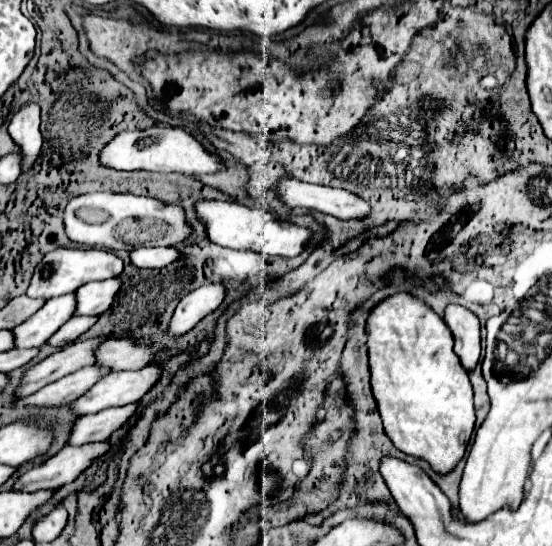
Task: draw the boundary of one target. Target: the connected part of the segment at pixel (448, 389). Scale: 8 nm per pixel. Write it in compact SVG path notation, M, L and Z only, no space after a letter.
M410 292L384 298L368 314L370 384L384 430L398 450L428 460L440 474L450 472L462 458L476 422L472 384L452 346L446 322Z

